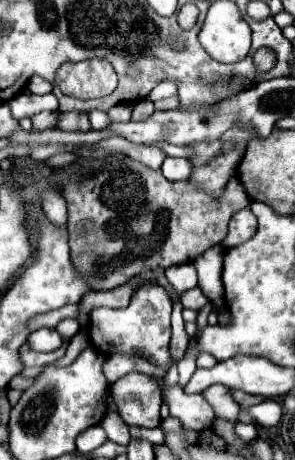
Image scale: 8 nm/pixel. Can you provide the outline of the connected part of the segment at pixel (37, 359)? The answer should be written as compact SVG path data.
M68 340L64 342L62 348L44 354L44 352L32 350L28 344L22 344L22 346L20 346L20 360L22 360L24 368L32 368L32 366L48 366L48 364L52 364L52 362L56 362L56 360L60 360L60 358L64 356L66 346L68 346Z

